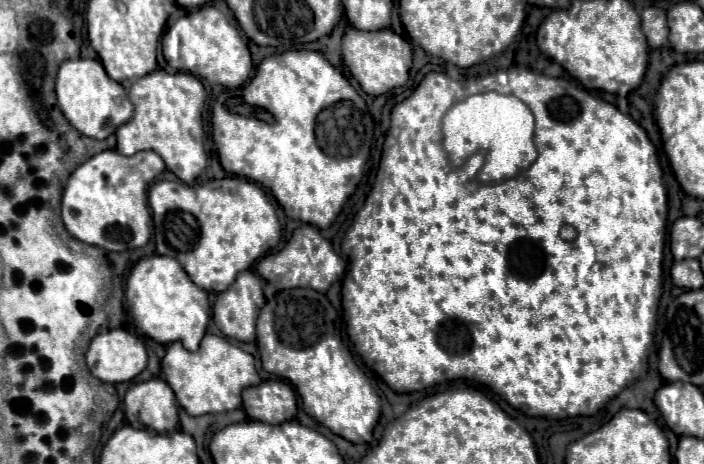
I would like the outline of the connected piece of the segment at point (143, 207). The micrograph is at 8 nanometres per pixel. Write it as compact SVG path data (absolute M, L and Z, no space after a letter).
M104 150L80 164L68 178L62 196L62 220L66 230L80 242L112 252L144 246L150 240L152 214L148 208L148 186L164 172L164 160L152 152L124 156L118 150Z

